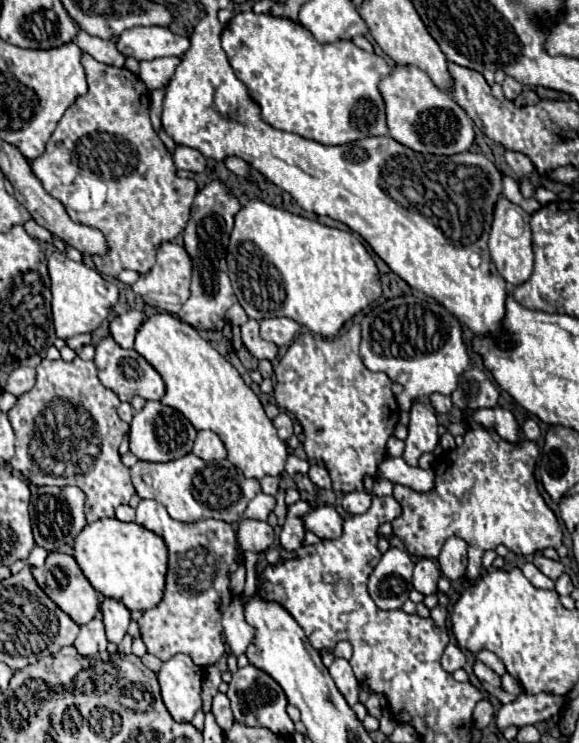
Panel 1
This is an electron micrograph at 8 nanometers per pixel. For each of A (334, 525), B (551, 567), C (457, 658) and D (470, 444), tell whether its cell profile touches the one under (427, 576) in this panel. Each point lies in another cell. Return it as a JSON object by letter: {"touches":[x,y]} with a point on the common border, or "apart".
{"A":"apart","B":"apart","C":"apart","D":{"touches":[426,558]}}

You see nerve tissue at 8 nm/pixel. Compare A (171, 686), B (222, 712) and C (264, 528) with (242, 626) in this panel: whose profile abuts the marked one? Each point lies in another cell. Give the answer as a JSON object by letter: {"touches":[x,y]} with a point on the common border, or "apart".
{"A":"apart","B":"apart","C":{"touches":[253,552]}}

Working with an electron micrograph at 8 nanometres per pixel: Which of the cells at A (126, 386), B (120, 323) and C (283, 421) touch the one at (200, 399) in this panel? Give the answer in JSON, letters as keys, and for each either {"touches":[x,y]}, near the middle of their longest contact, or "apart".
{"A":{"touches":[152,368]},"B":{"touches":[136,331]},"C":{"touches":[276,432]}}

